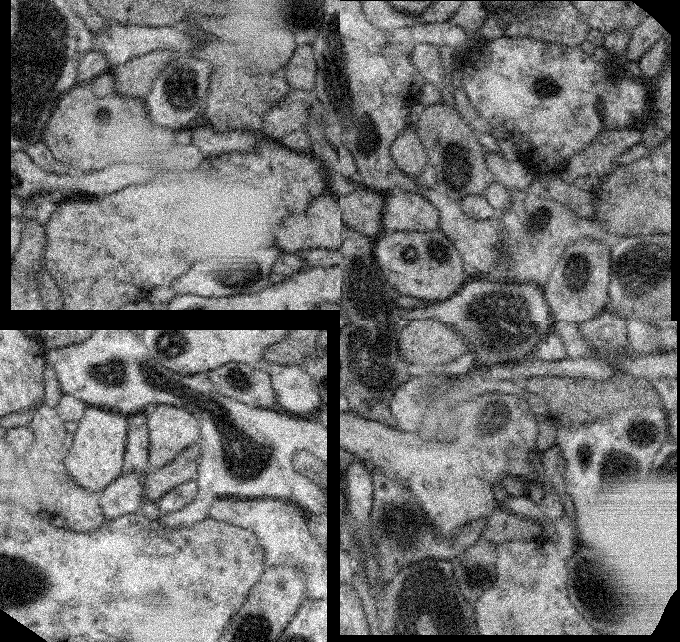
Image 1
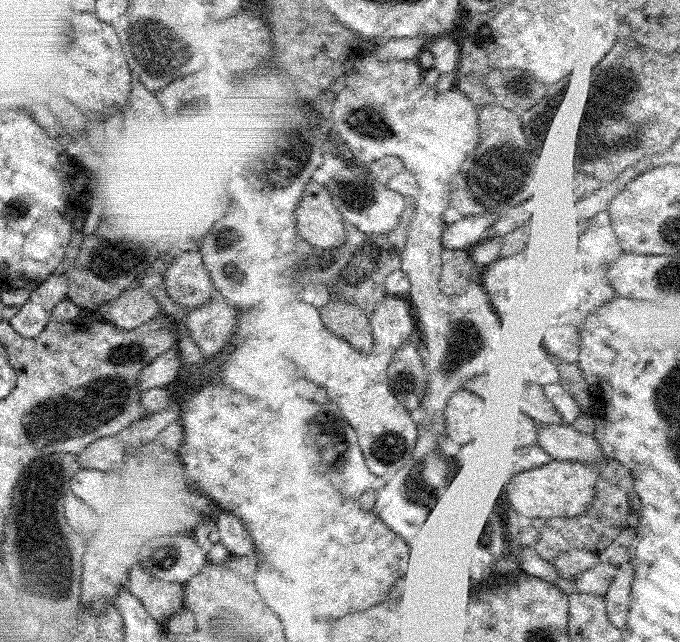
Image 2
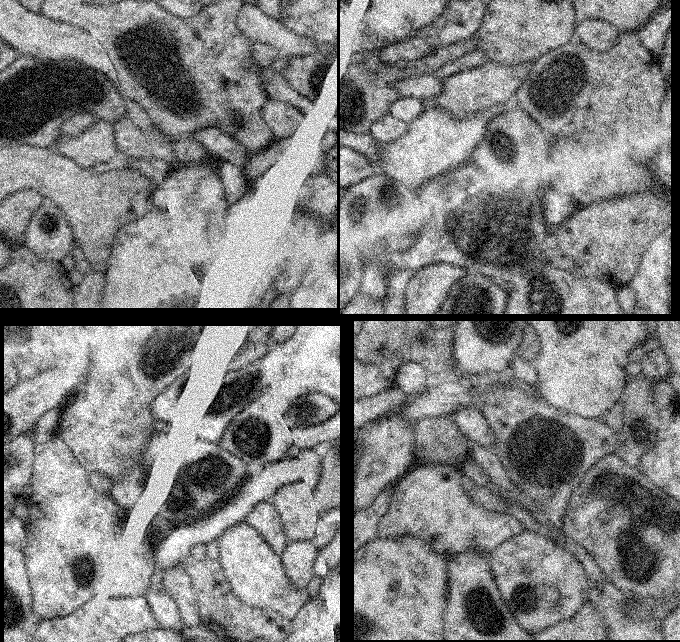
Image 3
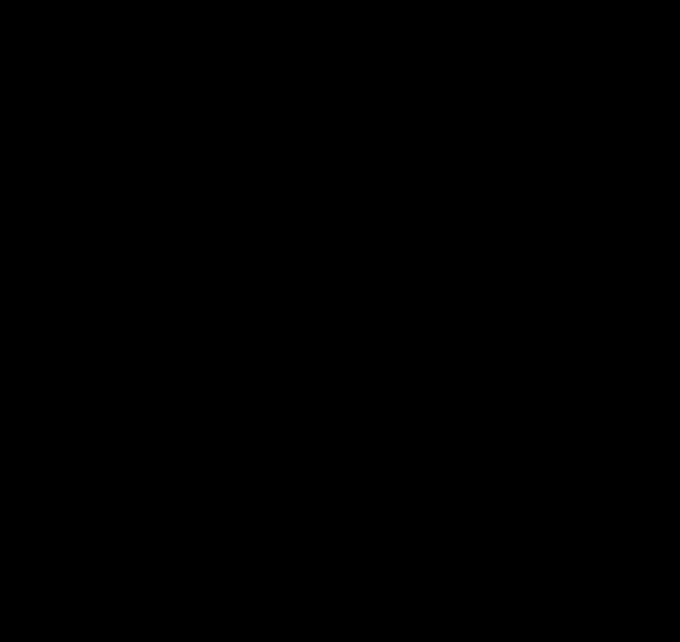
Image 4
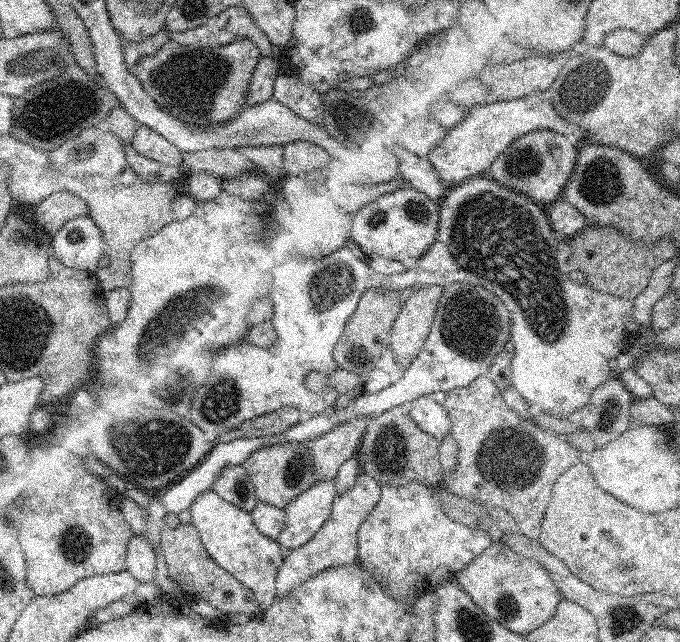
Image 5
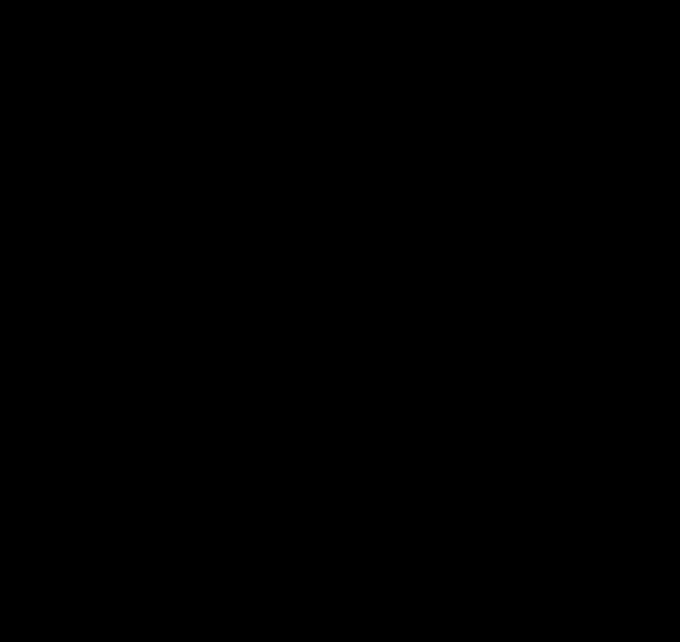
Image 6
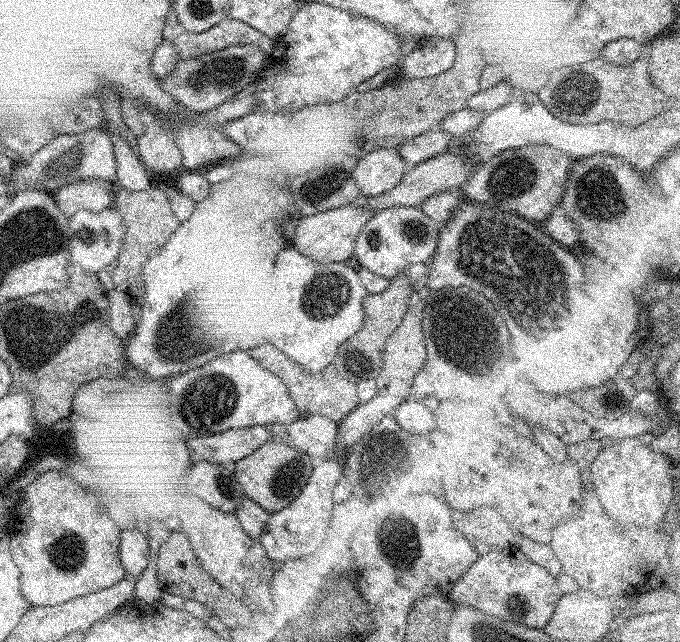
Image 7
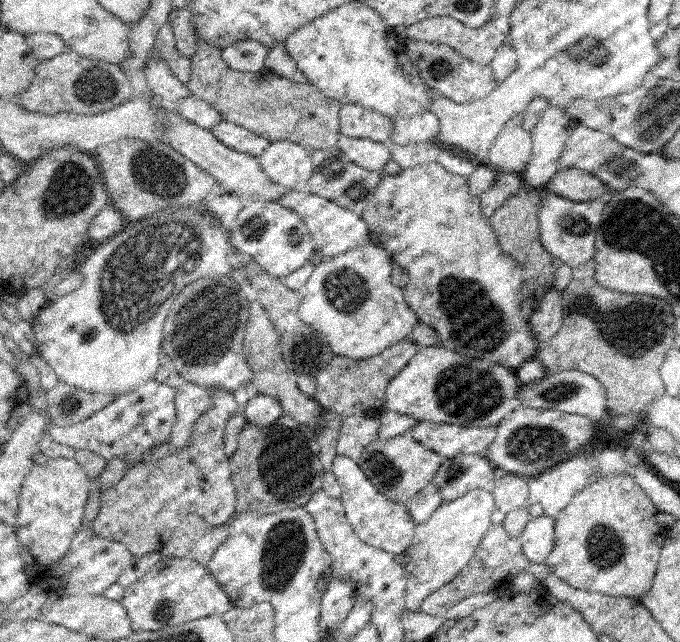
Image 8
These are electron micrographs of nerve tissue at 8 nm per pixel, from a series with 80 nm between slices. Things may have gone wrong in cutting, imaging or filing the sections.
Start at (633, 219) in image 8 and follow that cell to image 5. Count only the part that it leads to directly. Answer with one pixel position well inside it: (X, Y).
(21, 252)

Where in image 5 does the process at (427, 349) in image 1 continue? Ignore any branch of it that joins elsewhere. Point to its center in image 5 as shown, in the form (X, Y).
(410, 331)

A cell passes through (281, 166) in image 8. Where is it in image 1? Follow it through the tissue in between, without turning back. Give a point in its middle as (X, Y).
(404, 210)

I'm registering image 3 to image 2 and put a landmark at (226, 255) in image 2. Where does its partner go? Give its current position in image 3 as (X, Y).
(371, 198)

